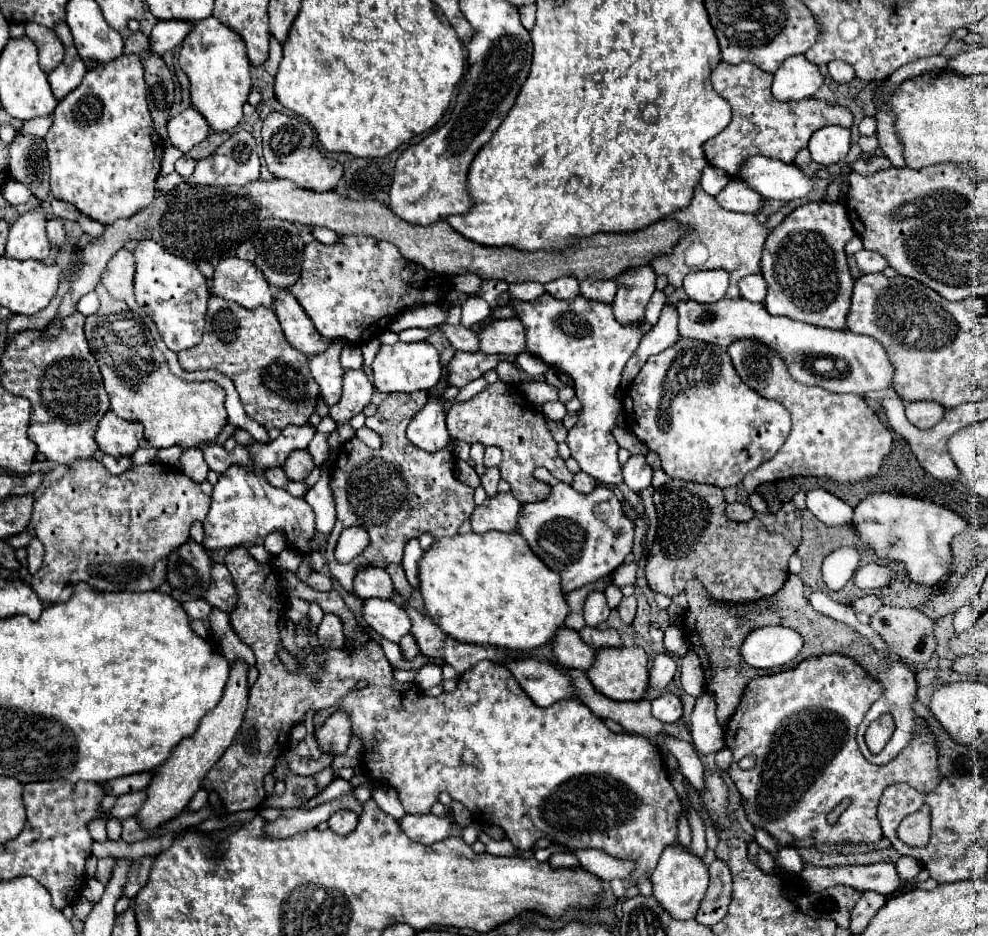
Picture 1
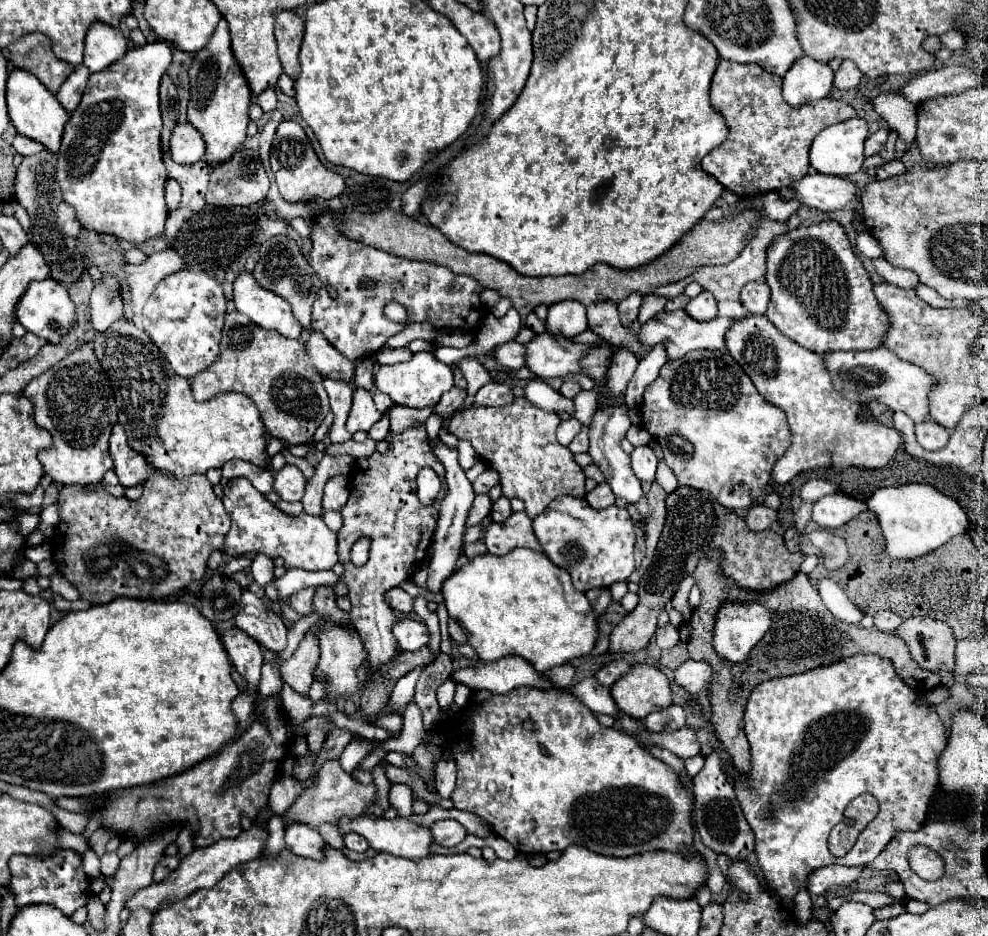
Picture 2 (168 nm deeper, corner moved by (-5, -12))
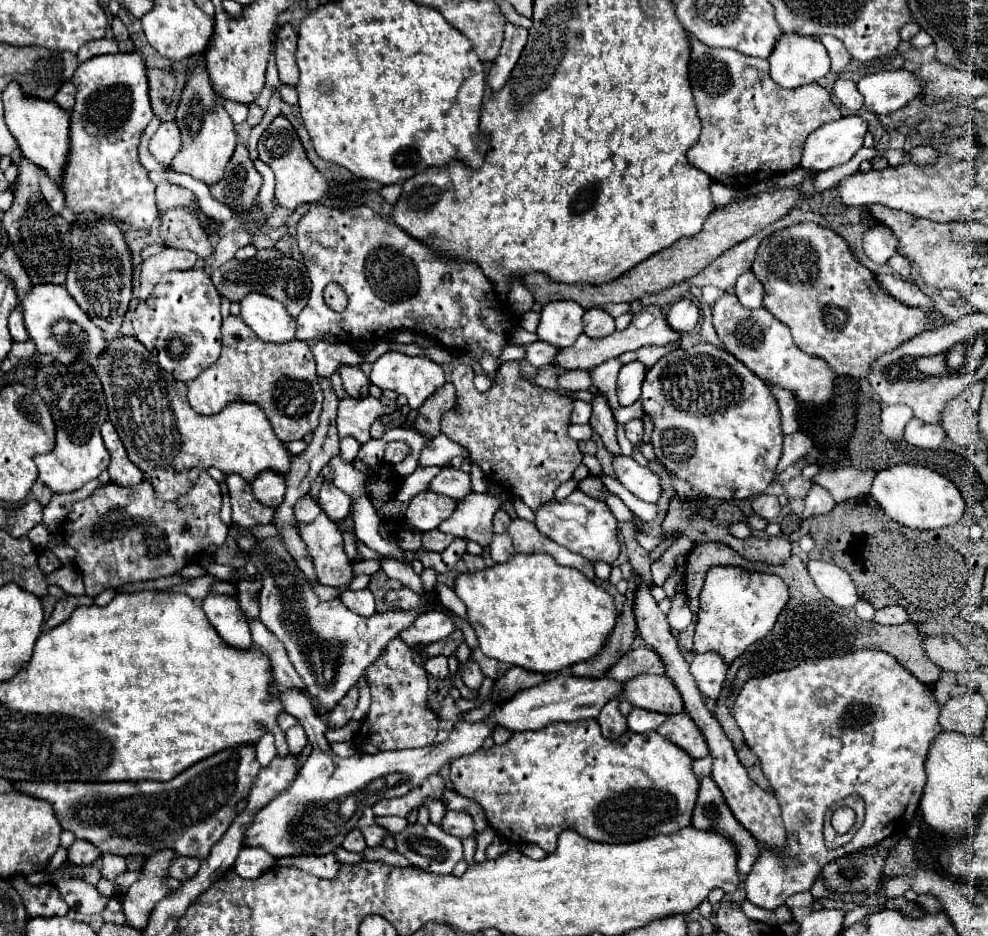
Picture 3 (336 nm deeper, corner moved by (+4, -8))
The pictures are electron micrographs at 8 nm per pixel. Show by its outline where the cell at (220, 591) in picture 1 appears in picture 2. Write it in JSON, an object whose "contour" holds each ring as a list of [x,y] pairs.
{"contour":[[[241,588],[241,604],[235,624],[273,652],[281,652],[287,646],[287,628],[281,616],[269,614],[263,600],[247,588]]]}

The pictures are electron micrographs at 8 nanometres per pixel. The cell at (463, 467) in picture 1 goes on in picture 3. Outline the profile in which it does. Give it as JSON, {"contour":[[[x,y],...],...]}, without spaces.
{"contour":[[[470,492],[456,512],[442,522],[438,528],[440,532],[448,532],[454,536],[468,536],[470,540],[478,542],[482,548],[490,546],[492,532],[492,518],[502,508],[504,500],[512,502],[510,494],[474,494]]]}

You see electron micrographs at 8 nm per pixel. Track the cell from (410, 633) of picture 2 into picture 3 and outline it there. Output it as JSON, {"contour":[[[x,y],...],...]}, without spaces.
{"contour":[[[430,610],[430,614],[422,614],[414,620],[414,624],[406,630],[400,632],[400,638],[408,644],[414,646],[414,642],[438,642],[442,638],[448,638],[456,630],[454,620],[446,616],[442,610]]]}

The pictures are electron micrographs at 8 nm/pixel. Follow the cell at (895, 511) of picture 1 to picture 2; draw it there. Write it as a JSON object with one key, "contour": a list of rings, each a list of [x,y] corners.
{"contour":[[[905,484],[895,488],[881,488],[869,500],[867,508],[877,516],[883,528],[885,552],[893,560],[917,560],[947,544],[953,536],[965,534],[969,520],[963,508],[949,496],[941,494],[929,484]]]}

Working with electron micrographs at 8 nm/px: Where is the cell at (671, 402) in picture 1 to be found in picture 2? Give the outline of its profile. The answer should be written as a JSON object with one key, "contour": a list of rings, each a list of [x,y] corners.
{"contour":[[[695,350],[679,360],[665,362],[659,378],[643,394],[639,416],[639,424],[659,442],[665,462],[677,476],[679,486],[705,490],[721,506],[731,510],[751,508],[751,504],[769,486],[769,476],[775,462],[791,446],[791,430],[783,410],[759,396],[749,376],[727,350]]]}

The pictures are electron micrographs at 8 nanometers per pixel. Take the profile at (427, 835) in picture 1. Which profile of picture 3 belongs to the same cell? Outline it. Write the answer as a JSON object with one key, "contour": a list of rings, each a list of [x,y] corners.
{"contour":[[[448,810],[442,820],[442,830],[446,830],[452,836],[458,836],[458,838],[474,836],[474,820],[468,812]]]}

